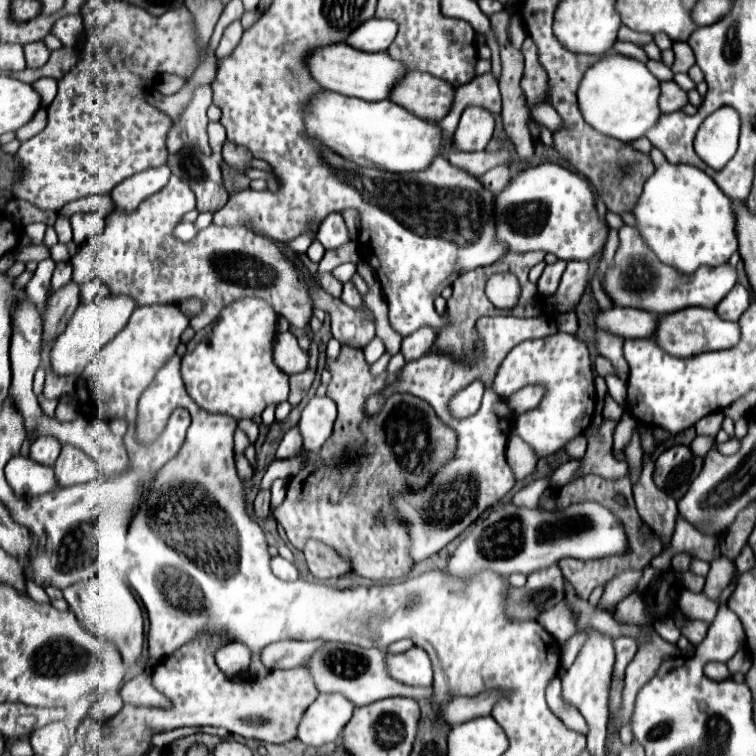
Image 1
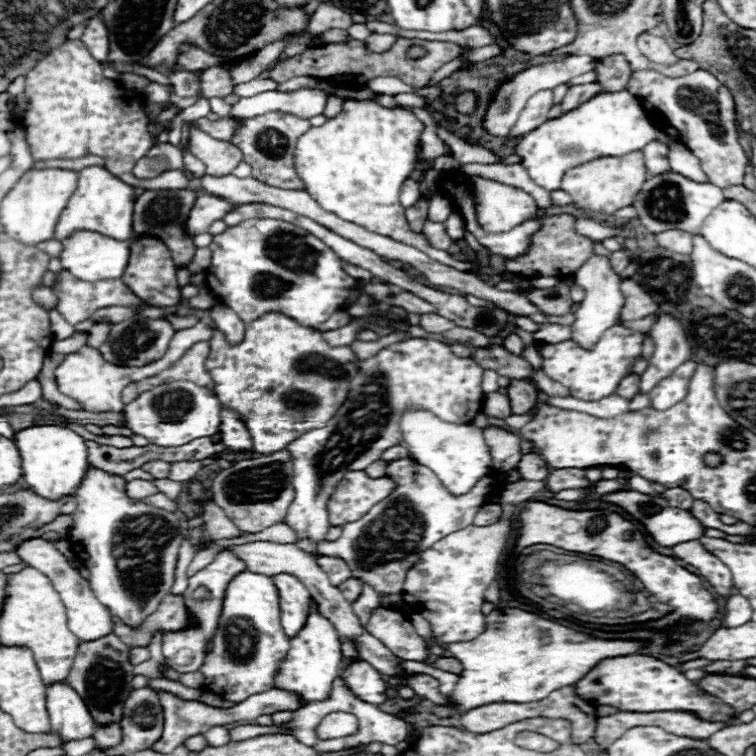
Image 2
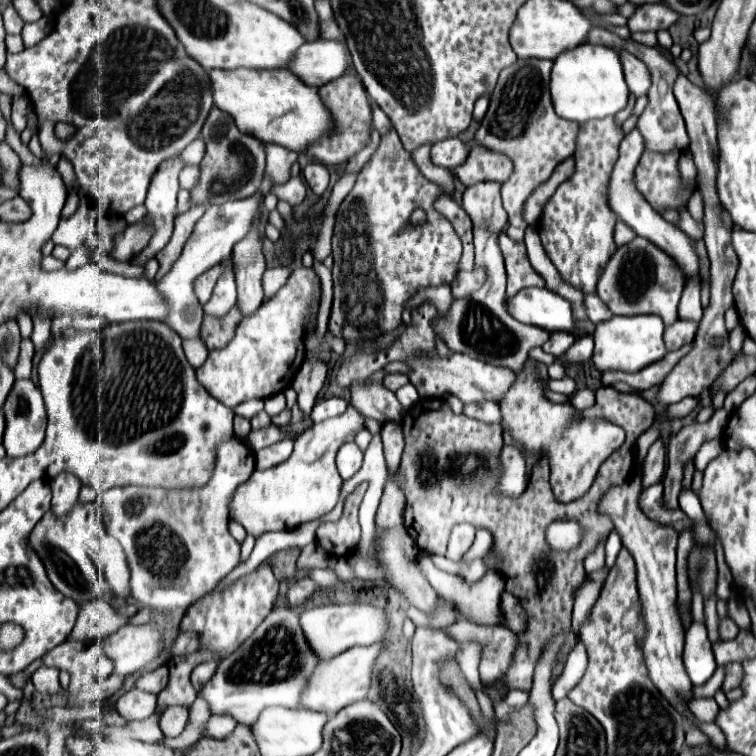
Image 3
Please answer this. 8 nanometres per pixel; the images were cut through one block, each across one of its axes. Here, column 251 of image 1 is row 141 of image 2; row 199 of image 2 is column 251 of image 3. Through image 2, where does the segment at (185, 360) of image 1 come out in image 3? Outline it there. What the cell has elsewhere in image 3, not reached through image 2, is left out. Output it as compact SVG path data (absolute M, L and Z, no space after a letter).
M296 268L288 284L284 284L270 300L262 302L254 314L242 318L228 346L208 354L208 360L196 370L200 384L228 408L236 408L252 398L264 400L286 390L306 356L304 330L318 292L320 280L314 268Z

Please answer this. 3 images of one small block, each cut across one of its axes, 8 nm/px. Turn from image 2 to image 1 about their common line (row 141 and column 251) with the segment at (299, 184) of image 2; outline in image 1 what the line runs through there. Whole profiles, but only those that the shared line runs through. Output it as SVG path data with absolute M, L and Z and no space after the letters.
M170 176L168 184L146 198L136 210L124 212L124 210L114 210L106 218L106 228L100 236L88 238L80 250L70 258L72 262L72 280L76 284L84 284L92 278L100 278L108 288L110 294L128 294L138 306L144 304L178 304L190 298L198 298L204 306L198 316L192 318L192 328L198 332L212 324L222 308L228 304L254 296L254 298L264 298L268 304L272 304L274 312L284 316L294 328L304 330L312 316L312 302L308 296L308 290L298 290L298 272L296 268L278 252L278 248L268 242L266 238L254 234L246 226L210 226L206 230L200 230L198 236L190 242L182 242L174 236L176 224L182 222L182 216L190 210L196 208L196 198L190 186L176 178Z

